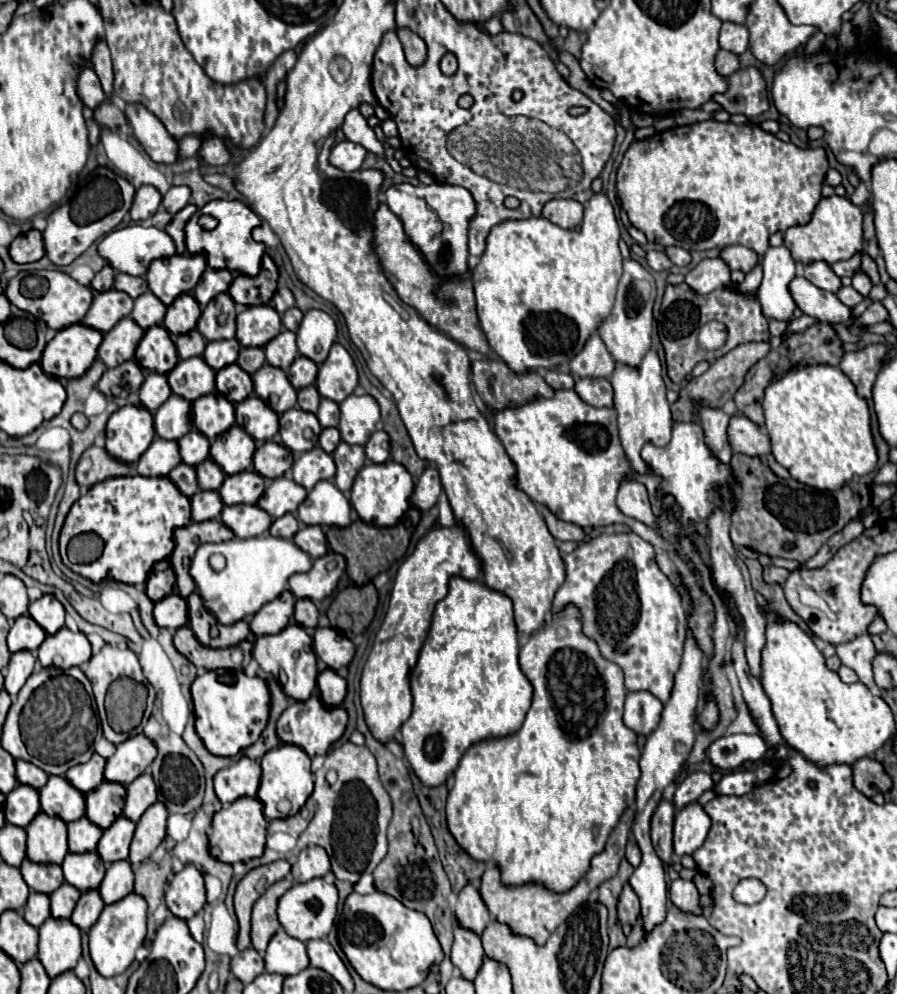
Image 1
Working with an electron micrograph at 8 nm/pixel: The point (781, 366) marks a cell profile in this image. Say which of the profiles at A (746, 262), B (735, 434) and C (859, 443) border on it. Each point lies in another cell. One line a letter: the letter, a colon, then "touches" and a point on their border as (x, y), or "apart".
A: apart
B: touches (752, 421)
C: touches (782, 377)

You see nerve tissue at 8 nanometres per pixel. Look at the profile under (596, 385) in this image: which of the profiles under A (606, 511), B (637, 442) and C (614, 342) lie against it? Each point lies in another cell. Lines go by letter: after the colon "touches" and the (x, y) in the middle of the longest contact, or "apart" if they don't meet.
A: touches (590, 403)
B: touches (613, 392)
C: apart

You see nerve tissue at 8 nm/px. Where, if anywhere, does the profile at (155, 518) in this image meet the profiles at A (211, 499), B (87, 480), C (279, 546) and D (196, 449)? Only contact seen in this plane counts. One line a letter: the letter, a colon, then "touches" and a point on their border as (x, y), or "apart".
A: touches (190, 509)
B: touches (112, 477)
C: apart
D: apart

